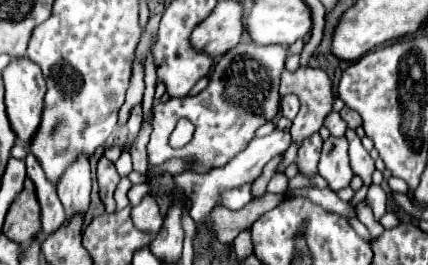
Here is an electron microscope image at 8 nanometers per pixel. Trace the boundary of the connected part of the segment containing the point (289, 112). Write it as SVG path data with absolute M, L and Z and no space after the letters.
M284 95L280 101L280 113L286 119L294 119L296 113L300 111L300 101L296 99L296 95Z

